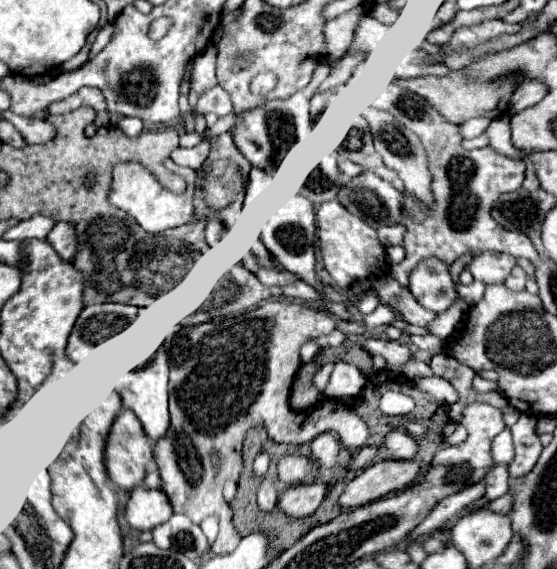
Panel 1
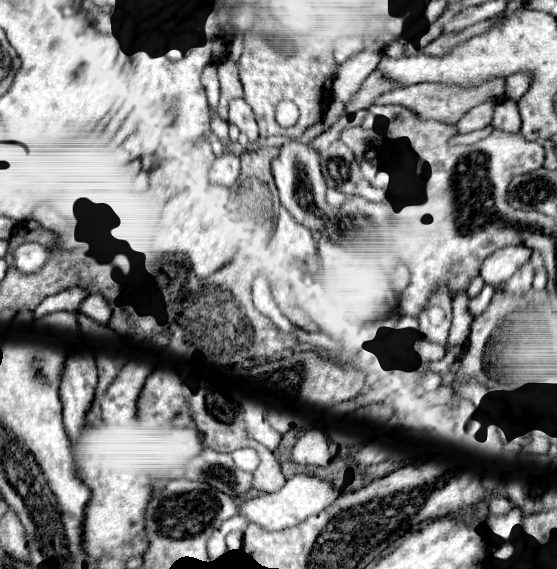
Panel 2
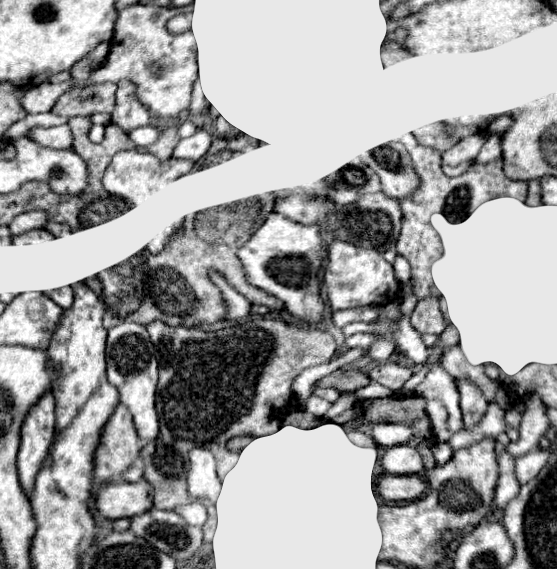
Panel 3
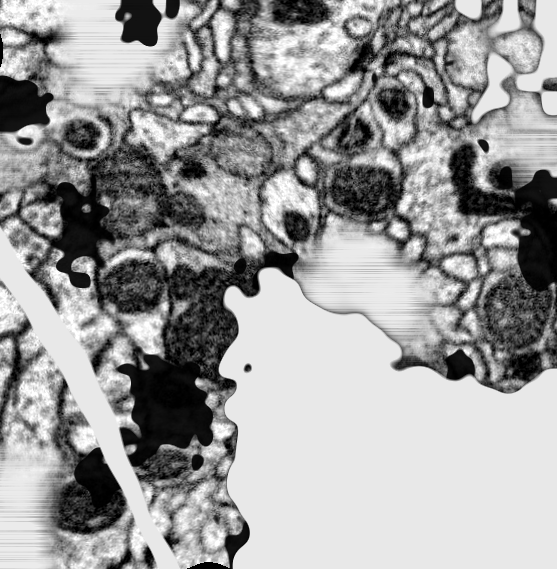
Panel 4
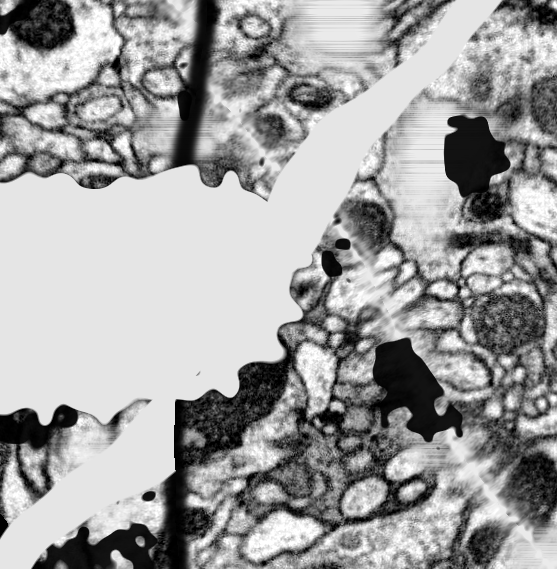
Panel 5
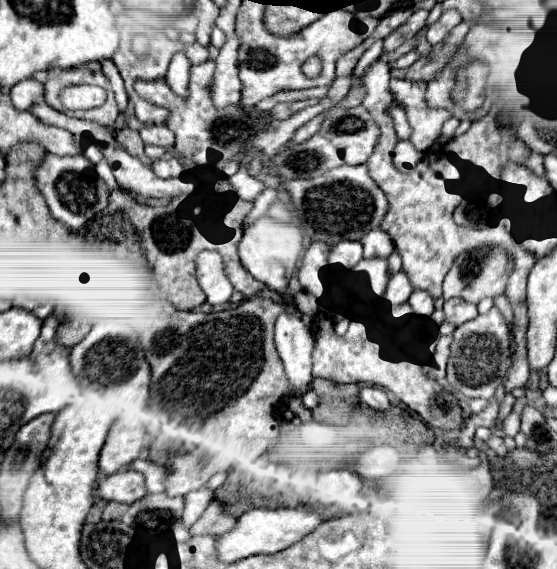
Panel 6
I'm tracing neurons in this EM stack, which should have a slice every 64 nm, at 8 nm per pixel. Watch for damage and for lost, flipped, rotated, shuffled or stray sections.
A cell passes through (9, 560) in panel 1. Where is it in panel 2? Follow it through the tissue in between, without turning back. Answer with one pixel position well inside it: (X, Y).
(12, 536)

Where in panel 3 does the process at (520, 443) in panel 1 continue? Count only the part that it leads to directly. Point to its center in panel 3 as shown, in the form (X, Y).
(526, 468)

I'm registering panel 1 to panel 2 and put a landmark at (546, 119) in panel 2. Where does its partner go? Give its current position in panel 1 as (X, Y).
(538, 138)

